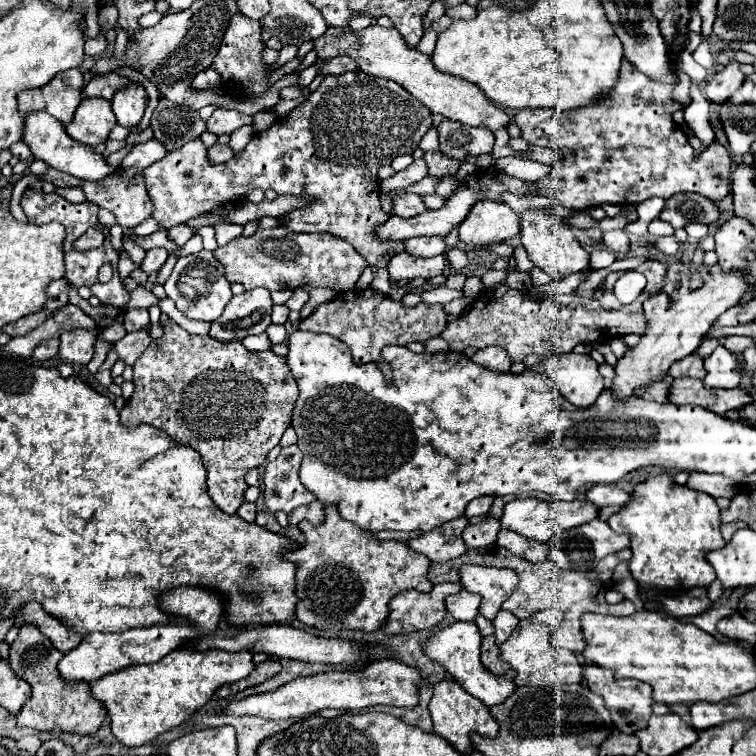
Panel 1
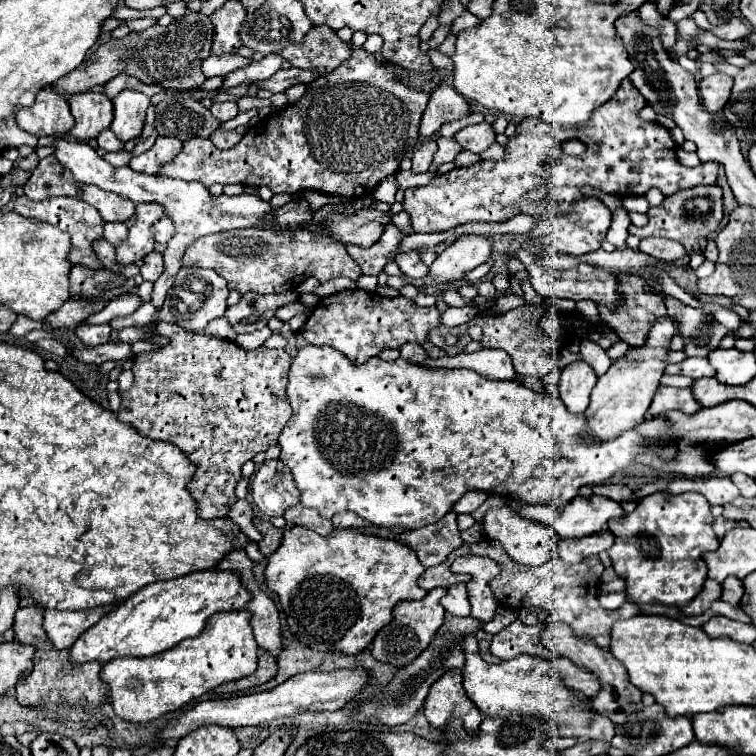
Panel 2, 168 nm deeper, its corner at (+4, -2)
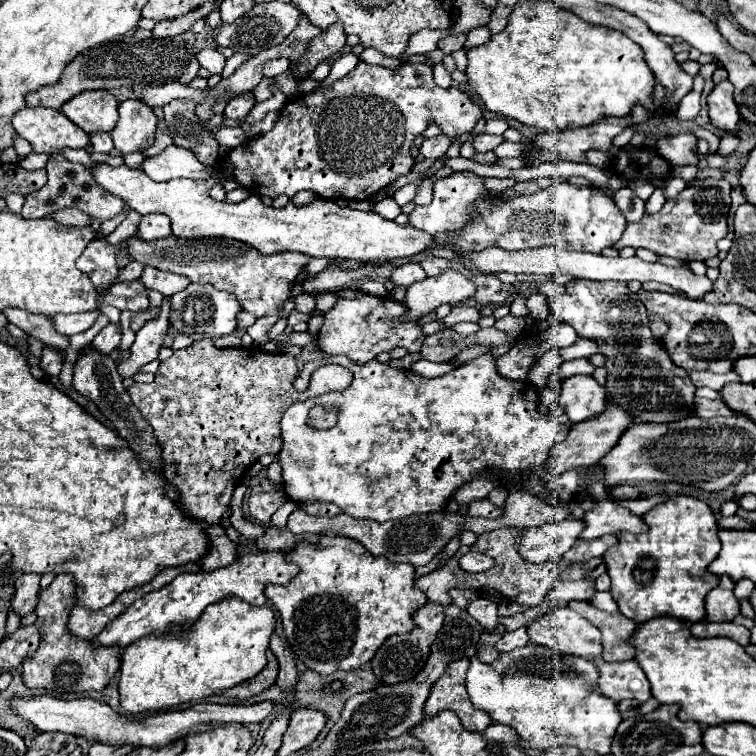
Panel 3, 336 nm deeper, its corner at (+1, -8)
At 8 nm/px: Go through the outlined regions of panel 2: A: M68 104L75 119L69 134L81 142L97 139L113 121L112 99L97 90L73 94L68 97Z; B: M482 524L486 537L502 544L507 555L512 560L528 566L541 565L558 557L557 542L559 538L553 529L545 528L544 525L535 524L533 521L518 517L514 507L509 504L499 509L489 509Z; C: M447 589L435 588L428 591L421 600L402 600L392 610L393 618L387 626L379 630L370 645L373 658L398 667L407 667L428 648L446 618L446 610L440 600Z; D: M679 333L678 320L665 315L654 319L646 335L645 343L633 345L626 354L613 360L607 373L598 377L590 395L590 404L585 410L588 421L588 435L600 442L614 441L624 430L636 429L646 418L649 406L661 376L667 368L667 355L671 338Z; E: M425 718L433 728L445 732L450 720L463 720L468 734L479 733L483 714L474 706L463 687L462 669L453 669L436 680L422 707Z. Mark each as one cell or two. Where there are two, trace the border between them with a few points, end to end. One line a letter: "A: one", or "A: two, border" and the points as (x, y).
A: one
B: one
C: one
D: one
E: one

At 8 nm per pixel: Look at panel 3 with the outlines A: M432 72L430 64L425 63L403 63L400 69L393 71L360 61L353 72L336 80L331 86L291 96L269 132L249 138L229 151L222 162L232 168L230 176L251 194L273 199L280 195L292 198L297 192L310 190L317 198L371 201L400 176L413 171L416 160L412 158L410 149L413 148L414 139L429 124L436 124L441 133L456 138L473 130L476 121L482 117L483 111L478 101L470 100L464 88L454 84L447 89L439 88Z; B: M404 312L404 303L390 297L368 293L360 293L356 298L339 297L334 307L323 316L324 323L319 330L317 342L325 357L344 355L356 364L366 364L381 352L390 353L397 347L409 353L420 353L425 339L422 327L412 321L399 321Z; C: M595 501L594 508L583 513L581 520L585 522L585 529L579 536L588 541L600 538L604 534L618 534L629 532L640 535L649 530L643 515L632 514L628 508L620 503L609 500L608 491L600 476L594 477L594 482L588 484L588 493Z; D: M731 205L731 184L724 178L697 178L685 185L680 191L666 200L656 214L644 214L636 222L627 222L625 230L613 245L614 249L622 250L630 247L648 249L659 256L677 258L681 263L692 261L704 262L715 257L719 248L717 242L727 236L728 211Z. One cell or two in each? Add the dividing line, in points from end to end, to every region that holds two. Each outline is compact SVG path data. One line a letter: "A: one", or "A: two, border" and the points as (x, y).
A: one
B: one
C: one
D: one

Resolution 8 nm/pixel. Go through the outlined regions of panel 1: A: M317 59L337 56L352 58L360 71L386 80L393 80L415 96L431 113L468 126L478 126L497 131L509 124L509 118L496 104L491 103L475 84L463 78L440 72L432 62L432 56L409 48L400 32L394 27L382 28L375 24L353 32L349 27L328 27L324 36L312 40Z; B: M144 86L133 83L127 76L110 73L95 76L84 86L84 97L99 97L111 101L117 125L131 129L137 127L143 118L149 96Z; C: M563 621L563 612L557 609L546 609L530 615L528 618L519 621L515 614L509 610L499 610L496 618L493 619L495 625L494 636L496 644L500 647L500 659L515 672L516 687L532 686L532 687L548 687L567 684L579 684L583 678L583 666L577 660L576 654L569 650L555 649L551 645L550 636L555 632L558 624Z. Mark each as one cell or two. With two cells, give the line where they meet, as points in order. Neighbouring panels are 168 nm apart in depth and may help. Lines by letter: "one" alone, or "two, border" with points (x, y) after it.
A: one
B: two, border (132, 82), (122, 87), (109, 100)
C: two, border (520, 621), (510, 634), (500, 647)

